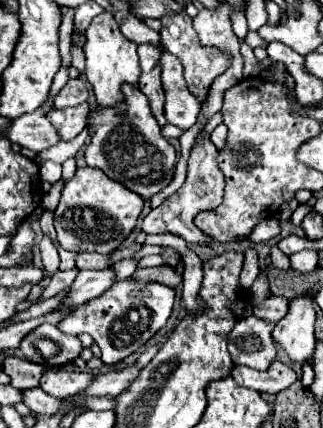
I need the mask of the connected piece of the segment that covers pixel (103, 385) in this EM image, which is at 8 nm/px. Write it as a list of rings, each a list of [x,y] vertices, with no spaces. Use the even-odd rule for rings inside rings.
[[[132,364],[132,366],[126,366],[116,372],[98,374],[96,382],[92,382],[92,386],[88,386],[88,390],[84,390],[84,394],[78,394],[76,398],[68,398],[68,402],[78,402],[78,398],[84,398],[84,396],[112,396],[112,398],[116,398],[120,392],[126,390],[126,386],[130,386],[130,382],[138,376],[138,372],[140,372],[138,364]]]

